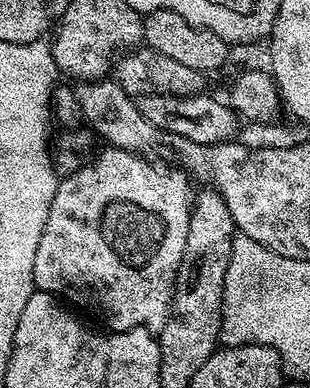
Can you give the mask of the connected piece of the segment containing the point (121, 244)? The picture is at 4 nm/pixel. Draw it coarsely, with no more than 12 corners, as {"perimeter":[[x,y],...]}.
{"perimeter":[[105,146],[56,184],[36,290],[159,333],[187,171]]}

